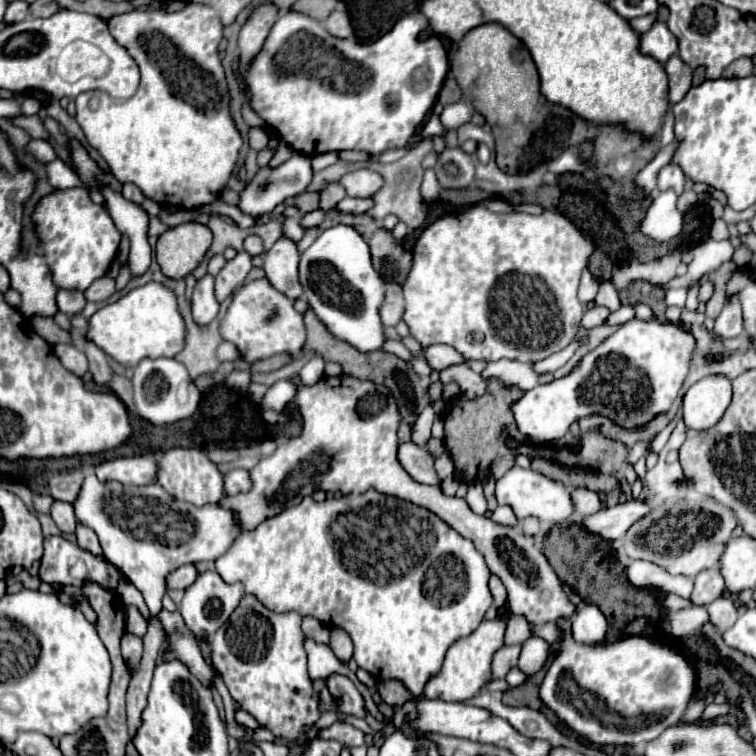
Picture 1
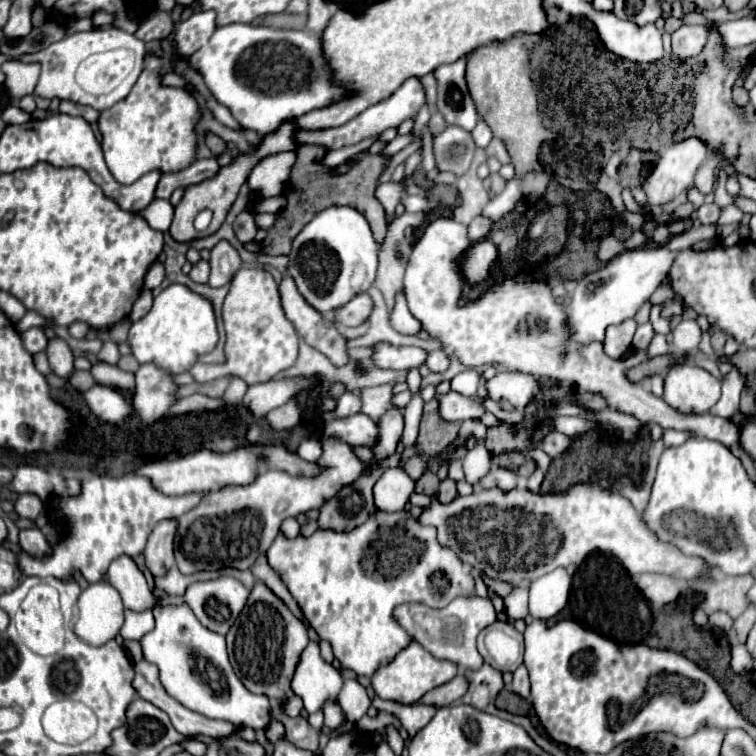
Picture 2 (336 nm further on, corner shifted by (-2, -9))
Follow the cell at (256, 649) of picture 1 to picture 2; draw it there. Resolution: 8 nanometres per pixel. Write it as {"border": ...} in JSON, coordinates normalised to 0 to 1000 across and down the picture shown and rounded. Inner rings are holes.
{"border":[[[339,770],[323,807],[299,839],[299,849],[304,878],[320,905],[336,918],[370,926],[384,915],[392,876],[397,876],[397,865],[407,852],[407,836],[402,823],[349,770]]]}

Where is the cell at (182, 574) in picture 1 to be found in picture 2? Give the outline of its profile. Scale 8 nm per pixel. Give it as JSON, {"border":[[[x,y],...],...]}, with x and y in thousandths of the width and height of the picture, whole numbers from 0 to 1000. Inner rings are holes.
{"border":[[[34,698],[26,701],[26,722],[42,735],[61,735],[66,733],[66,717],[58,712],[53,698]]]}

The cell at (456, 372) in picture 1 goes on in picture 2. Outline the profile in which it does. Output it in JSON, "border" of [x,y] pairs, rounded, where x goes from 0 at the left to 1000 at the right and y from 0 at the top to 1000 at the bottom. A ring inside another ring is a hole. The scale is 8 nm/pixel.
{"border":[[[574,463],[574,466],[566,466],[566,474],[563,474],[563,484],[571,489],[571,492],[587,492],[593,487],[595,476],[593,471],[587,468],[587,463]]]}

